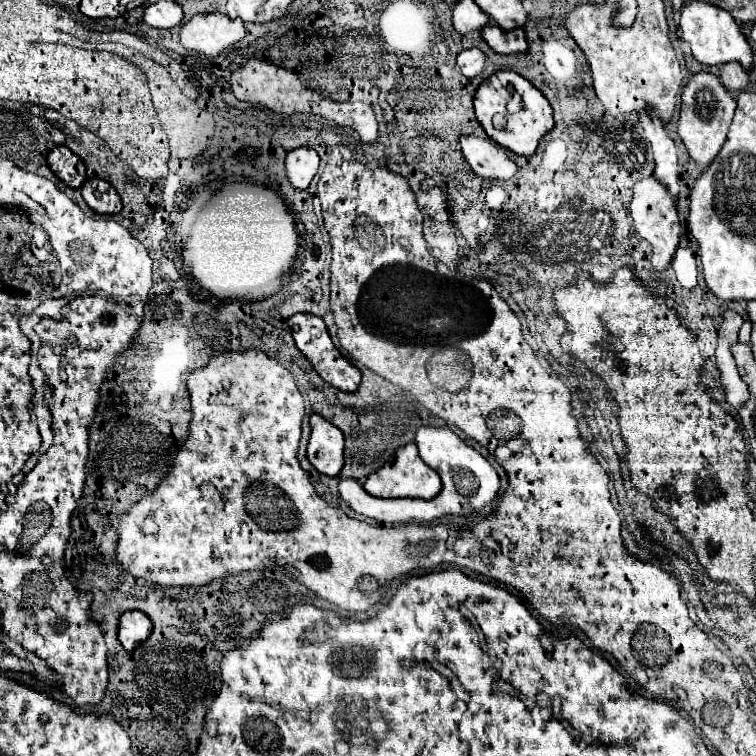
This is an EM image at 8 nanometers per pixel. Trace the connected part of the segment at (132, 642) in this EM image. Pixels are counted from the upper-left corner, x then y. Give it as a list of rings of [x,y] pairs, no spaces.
[[[127,611],[119,619],[117,637],[125,651],[133,651],[137,645],[141,645],[149,637],[151,631],[153,631],[153,625],[151,625],[149,617],[145,617],[145,613]]]

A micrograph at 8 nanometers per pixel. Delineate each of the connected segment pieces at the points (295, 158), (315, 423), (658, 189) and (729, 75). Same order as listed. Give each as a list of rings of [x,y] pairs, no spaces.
[[[297,147],[287,153],[285,167],[287,167],[287,177],[289,177],[291,185],[297,189],[307,189],[313,175],[317,173],[319,155],[315,149]]]
[[[317,413],[311,415],[309,423],[311,439],[307,445],[307,457],[311,465],[323,475],[339,475],[343,467],[343,433]]]
[[[647,177],[641,179],[639,183],[635,183],[635,193],[633,193],[633,201],[631,201],[631,209],[633,209],[633,221],[637,227],[637,233],[651,243],[653,247],[653,255],[651,255],[651,267],[655,271],[665,271],[673,259],[673,253],[677,251],[681,233],[683,233],[683,223],[679,219],[677,207],[669,195],[669,191],[655,179],[655,177]]]
[[[737,63],[723,65],[719,79],[721,79],[721,83],[725,85],[725,89],[729,93],[739,93],[739,91],[743,91],[747,87],[747,73]]]

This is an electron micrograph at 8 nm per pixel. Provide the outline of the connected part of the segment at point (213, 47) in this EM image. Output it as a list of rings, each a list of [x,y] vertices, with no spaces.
[[[201,13],[195,15],[181,27],[181,45],[191,51],[215,57],[223,49],[235,45],[245,37],[241,19],[229,19],[223,13]]]

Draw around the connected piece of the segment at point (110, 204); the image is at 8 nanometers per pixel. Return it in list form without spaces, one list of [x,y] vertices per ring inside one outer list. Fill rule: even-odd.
[[[93,177],[93,179],[87,179],[83,185],[81,185],[81,193],[83,193],[83,199],[85,203],[95,211],[95,213],[101,213],[101,215],[115,215],[121,211],[121,197],[117,195],[117,191],[113,189],[113,185],[105,179],[99,179],[99,177]]]

